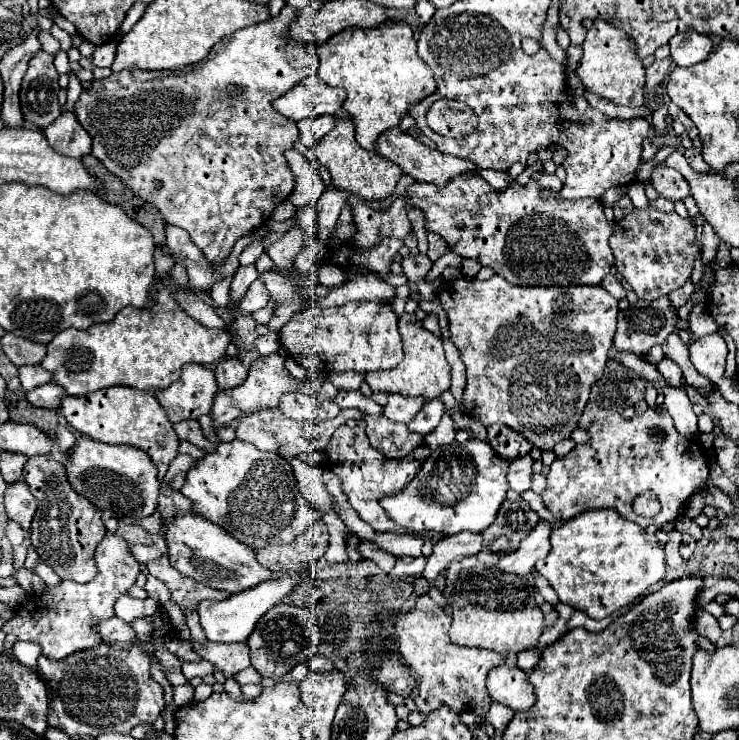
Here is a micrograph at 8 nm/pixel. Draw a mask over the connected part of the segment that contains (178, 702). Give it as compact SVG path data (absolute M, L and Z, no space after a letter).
M190 685L174 687L174 705L176 707L182 707L182 705L192 703L192 701L194 701L194 689Z

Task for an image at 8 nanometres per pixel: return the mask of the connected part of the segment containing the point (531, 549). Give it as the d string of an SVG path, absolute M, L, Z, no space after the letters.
M540 521L526 539L522 539L520 547L512 553L506 553L500 563L498 563L498 569L504 571L504 573L514 573L518 577L526 577L532 569L534 569L534 563L542 557L548 555L550 551L550 529L552 525L548 521Z

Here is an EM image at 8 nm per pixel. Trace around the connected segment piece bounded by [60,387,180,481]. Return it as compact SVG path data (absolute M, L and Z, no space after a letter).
M110 387L102 391L94 391L94 395L86 397L62 397L62 407L66 421L72 429L80 431L102 443L124 443L146 451L152 463L158 467L158 479L162 481L164 473L168 471L170 461L178 455L178 435L174 425L166 419L166 411L156 399L156 391L134 391L134 387Z

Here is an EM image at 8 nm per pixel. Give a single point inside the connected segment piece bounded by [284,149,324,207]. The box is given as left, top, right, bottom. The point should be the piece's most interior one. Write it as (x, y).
(309, 186)

